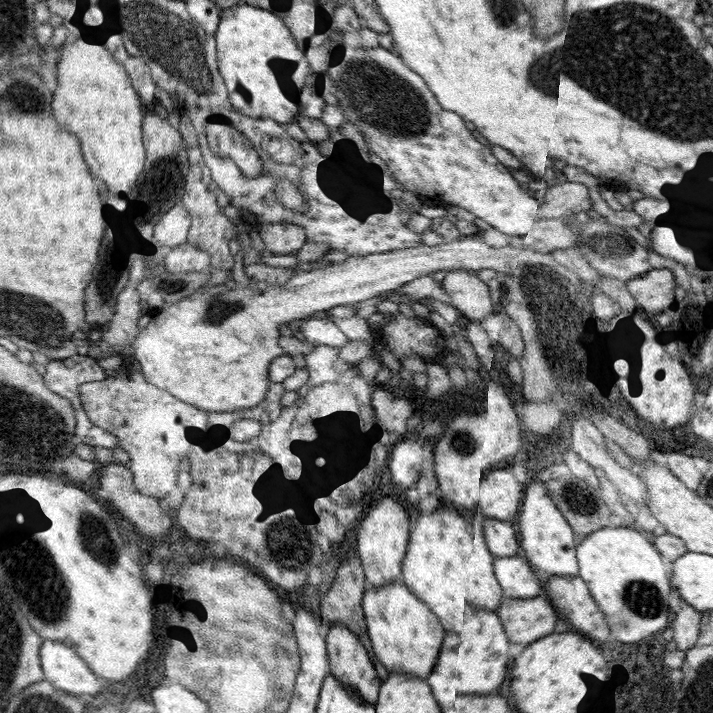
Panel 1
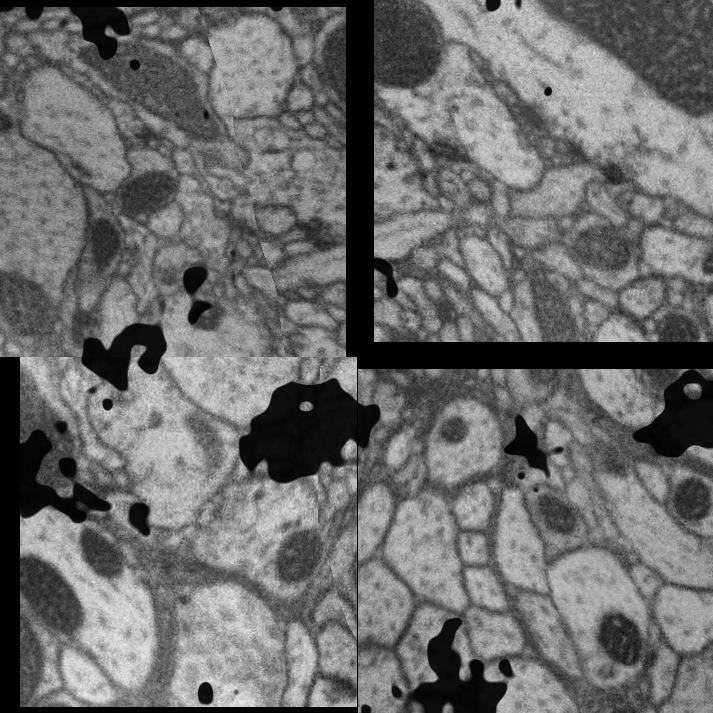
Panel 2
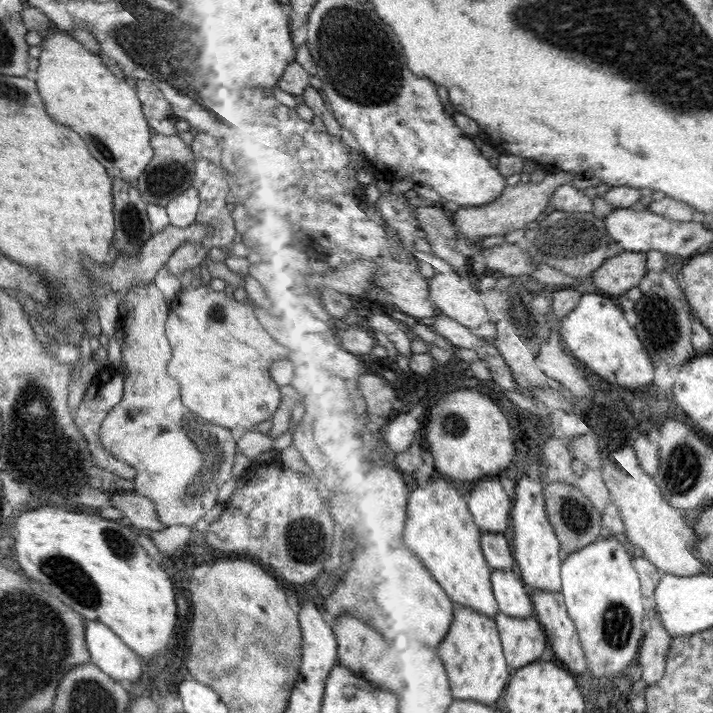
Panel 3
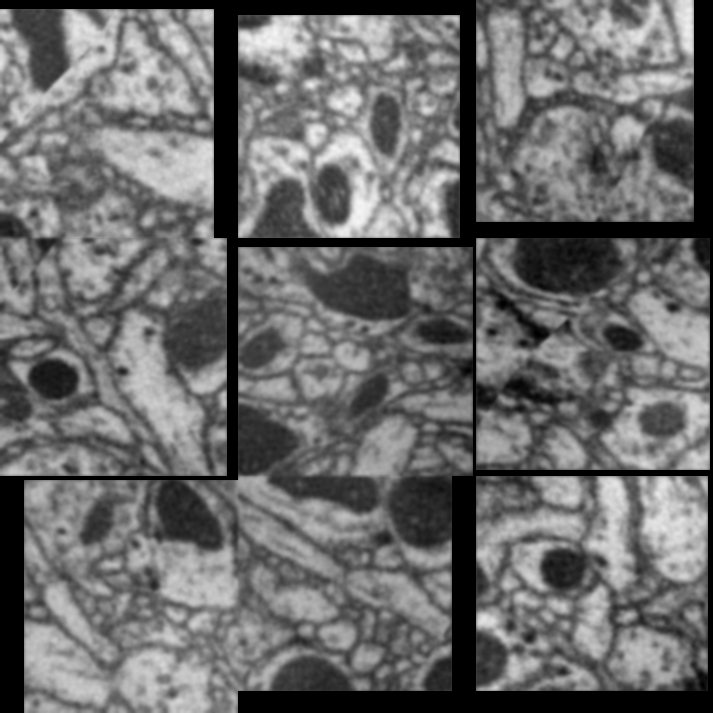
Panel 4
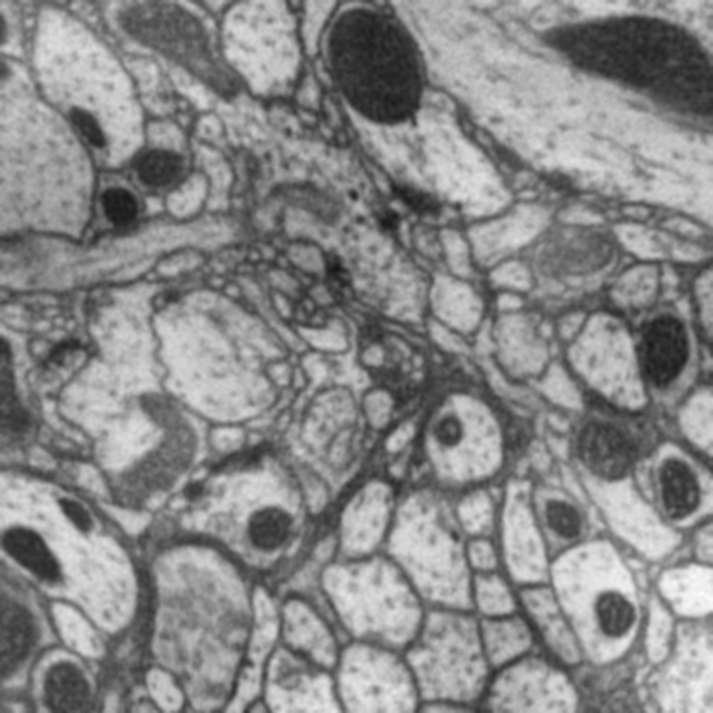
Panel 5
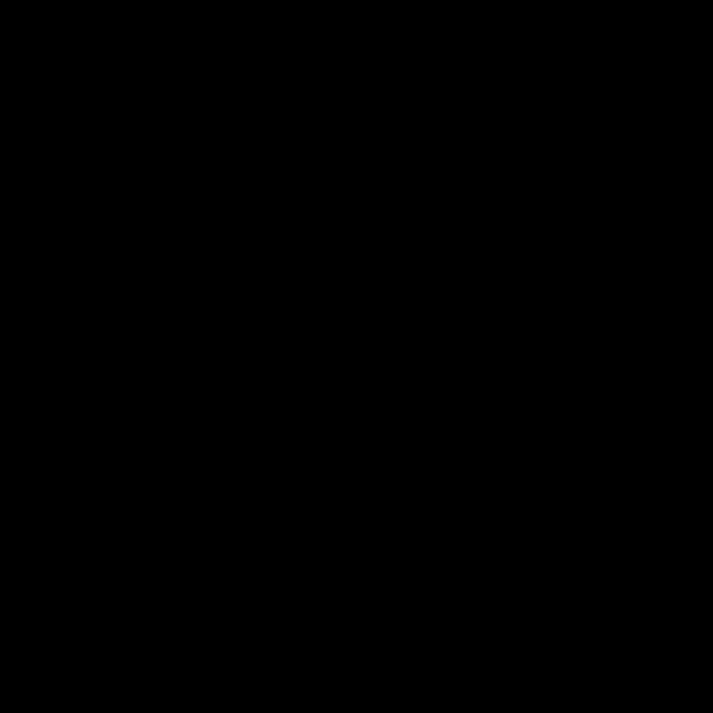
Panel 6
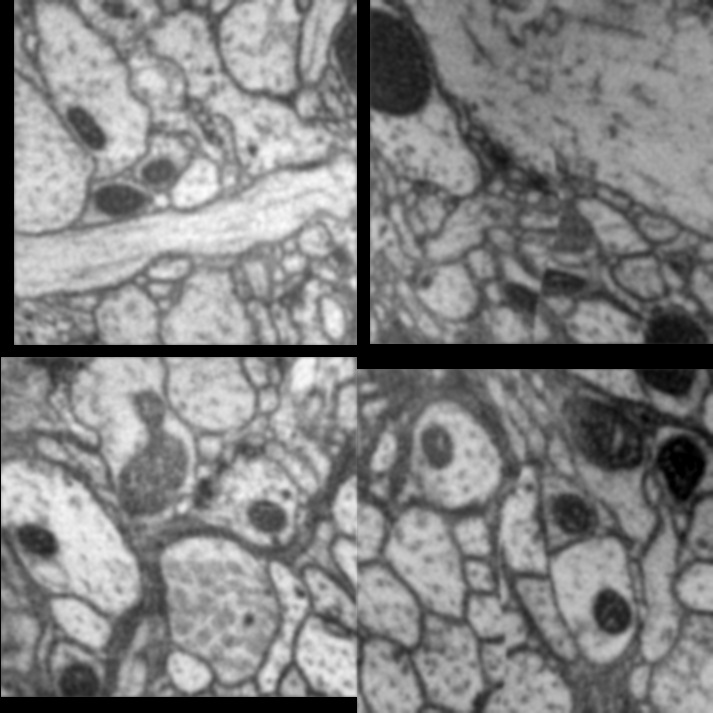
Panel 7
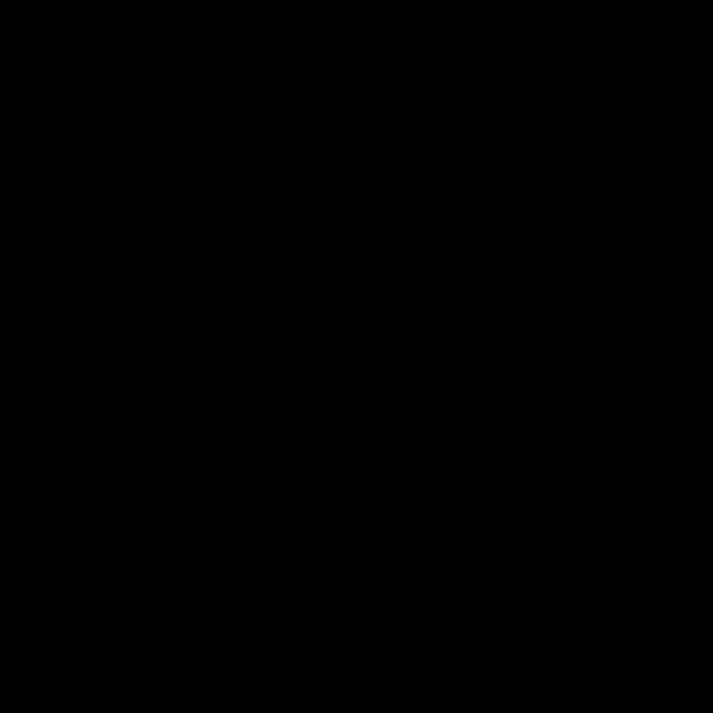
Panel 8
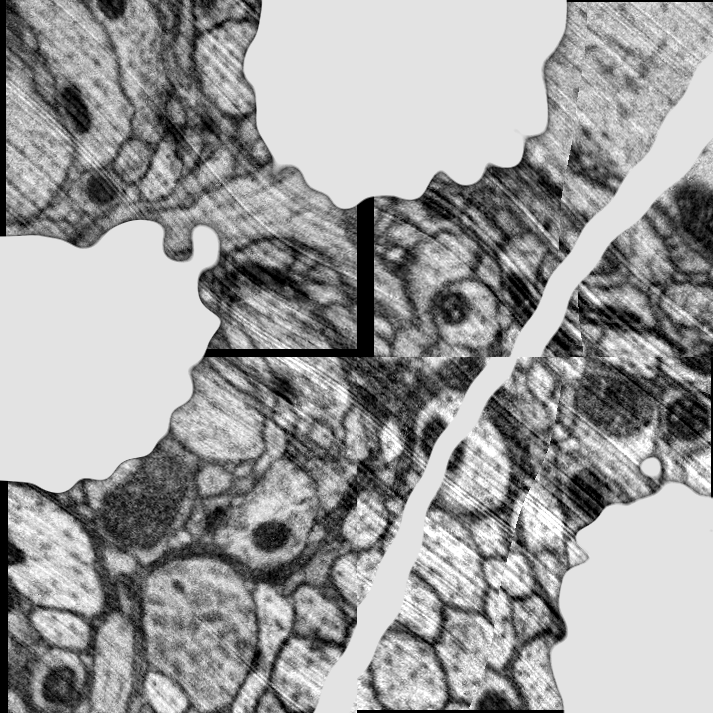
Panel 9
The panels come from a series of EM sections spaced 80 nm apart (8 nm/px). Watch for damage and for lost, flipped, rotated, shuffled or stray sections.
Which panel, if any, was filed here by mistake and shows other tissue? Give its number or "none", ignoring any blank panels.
4

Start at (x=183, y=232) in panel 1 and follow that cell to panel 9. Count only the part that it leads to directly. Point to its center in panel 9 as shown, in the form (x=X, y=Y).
(x=164, y=176)

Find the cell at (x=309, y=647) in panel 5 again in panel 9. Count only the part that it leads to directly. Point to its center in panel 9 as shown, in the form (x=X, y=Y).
(x=318, y=618)

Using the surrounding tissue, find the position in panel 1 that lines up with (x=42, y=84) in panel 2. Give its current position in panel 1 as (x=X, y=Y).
(x=72, y=46)

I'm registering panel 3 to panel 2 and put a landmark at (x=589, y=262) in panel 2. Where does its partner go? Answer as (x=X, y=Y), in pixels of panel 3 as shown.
(x=559, y=253)

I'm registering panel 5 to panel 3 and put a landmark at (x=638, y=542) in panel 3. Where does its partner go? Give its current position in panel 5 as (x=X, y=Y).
(x=626, y=540)

